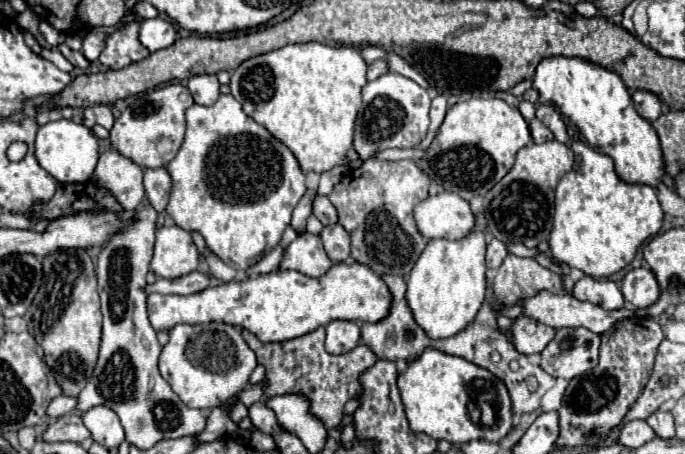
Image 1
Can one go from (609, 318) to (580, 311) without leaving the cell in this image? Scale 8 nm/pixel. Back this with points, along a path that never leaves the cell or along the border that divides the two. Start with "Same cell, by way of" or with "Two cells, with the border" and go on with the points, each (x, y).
Same cell, by way of (606, 321), (593, 324)

